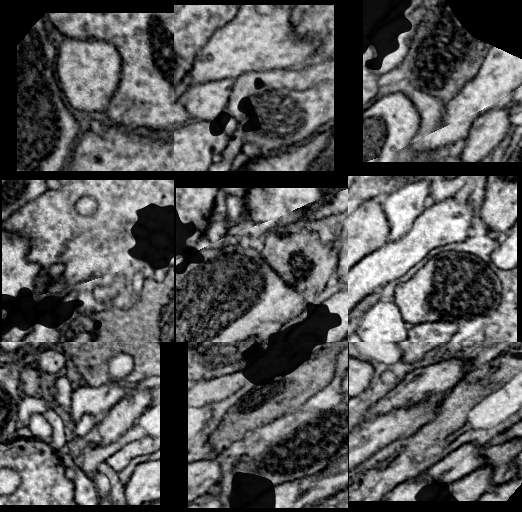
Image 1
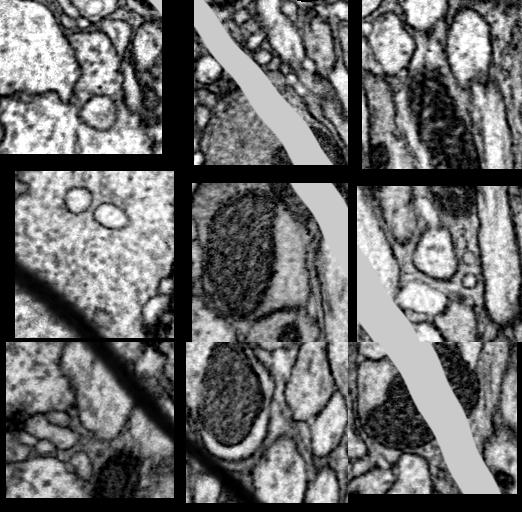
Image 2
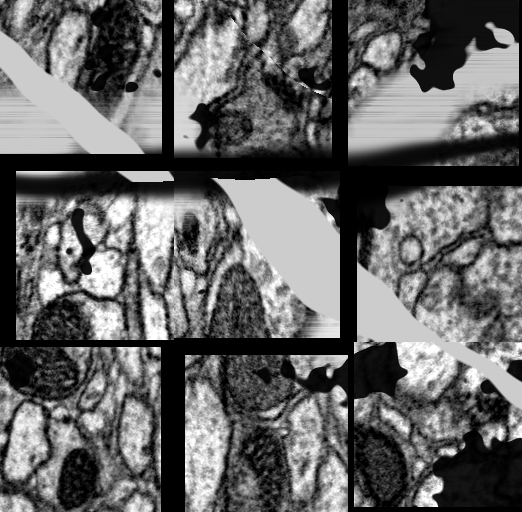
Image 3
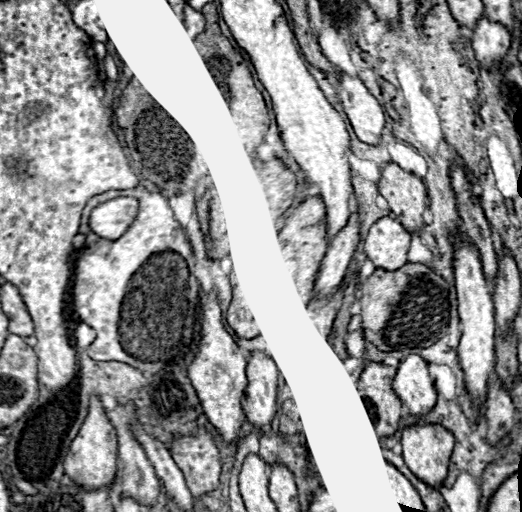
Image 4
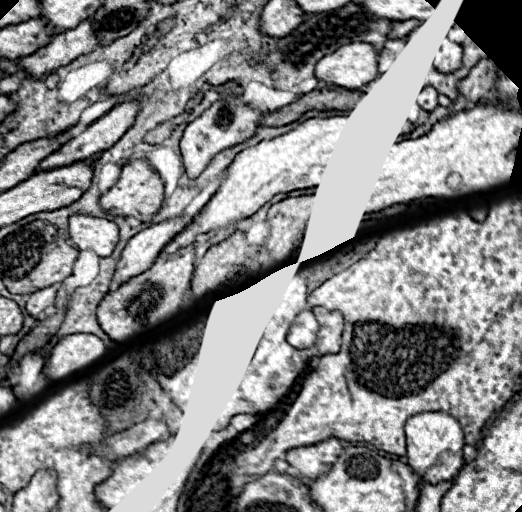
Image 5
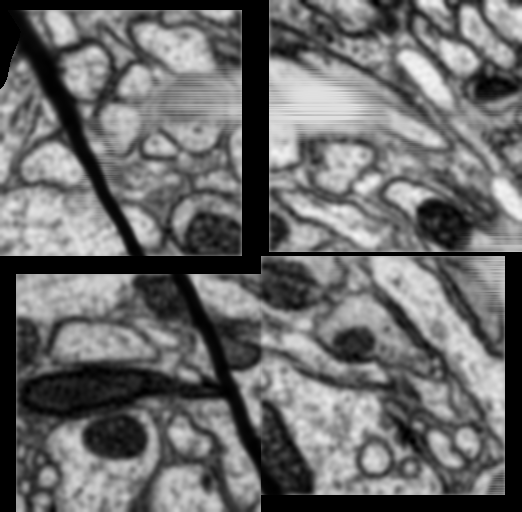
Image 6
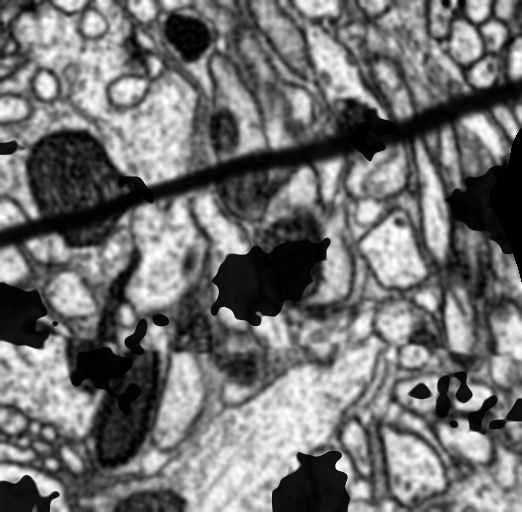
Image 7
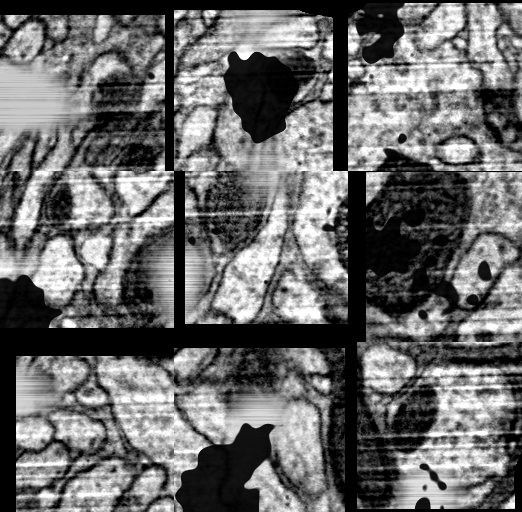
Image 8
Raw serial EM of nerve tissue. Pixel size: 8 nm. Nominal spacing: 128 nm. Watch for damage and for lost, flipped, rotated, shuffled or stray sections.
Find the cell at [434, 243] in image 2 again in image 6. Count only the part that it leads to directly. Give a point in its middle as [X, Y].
[453, 236]

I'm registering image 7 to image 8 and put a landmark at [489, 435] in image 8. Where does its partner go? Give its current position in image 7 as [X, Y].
[0, 347]

